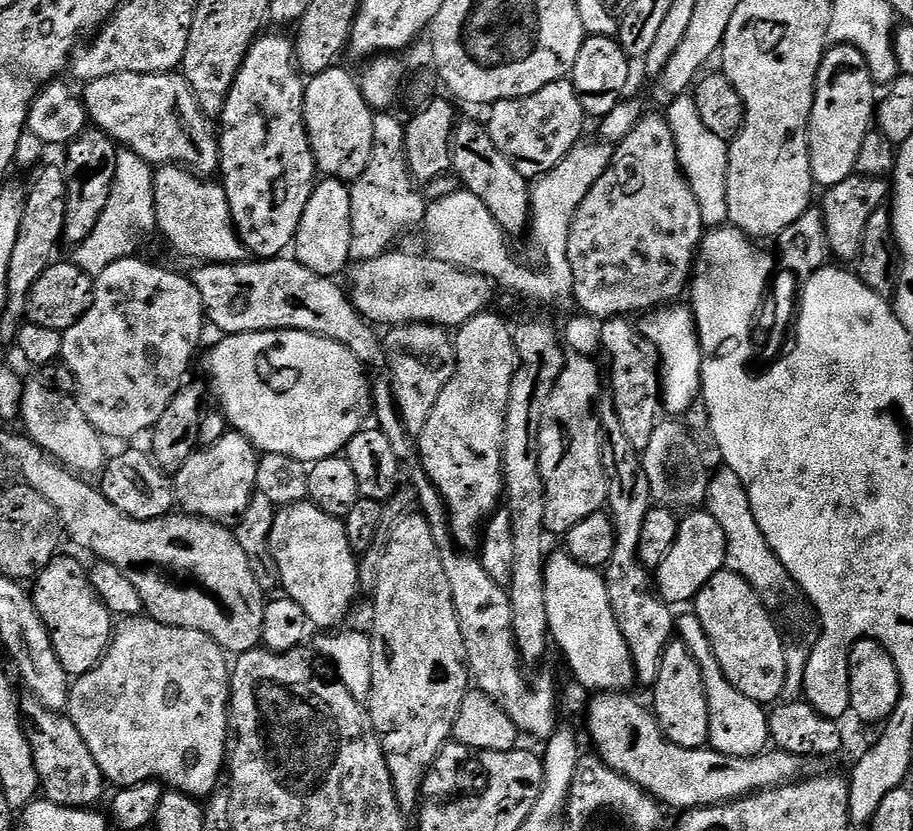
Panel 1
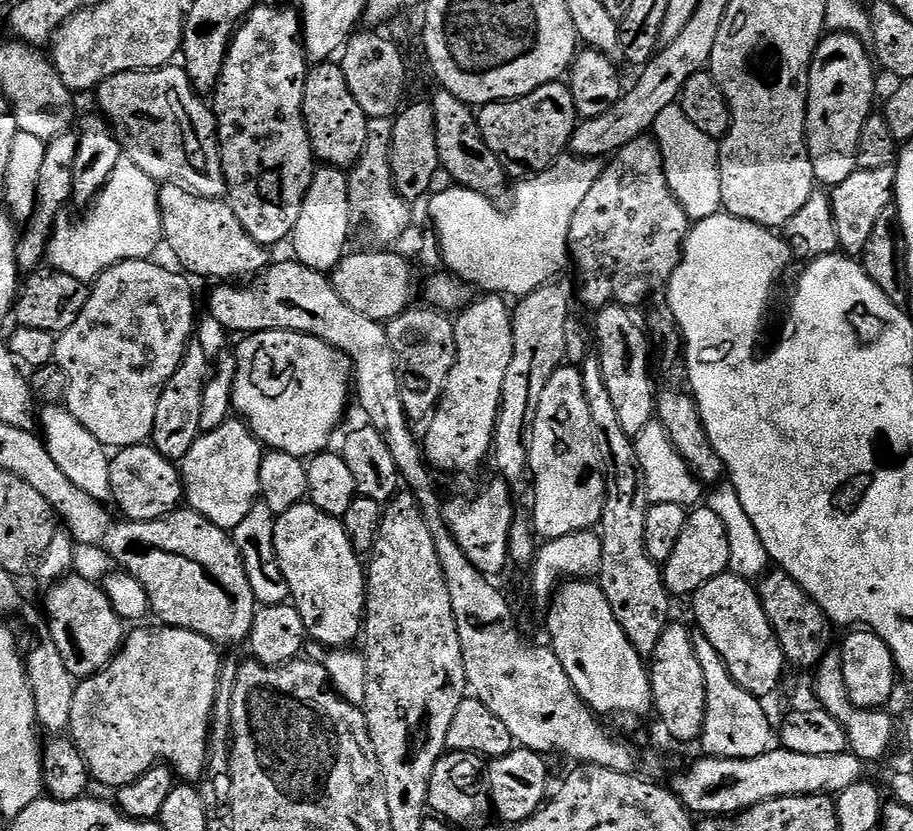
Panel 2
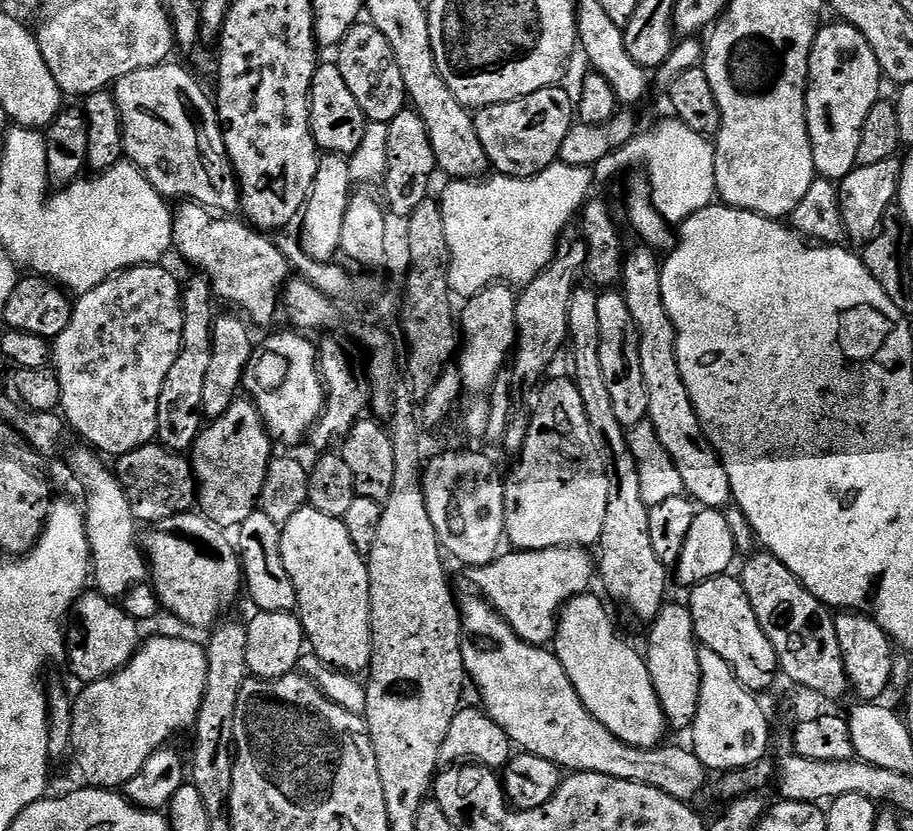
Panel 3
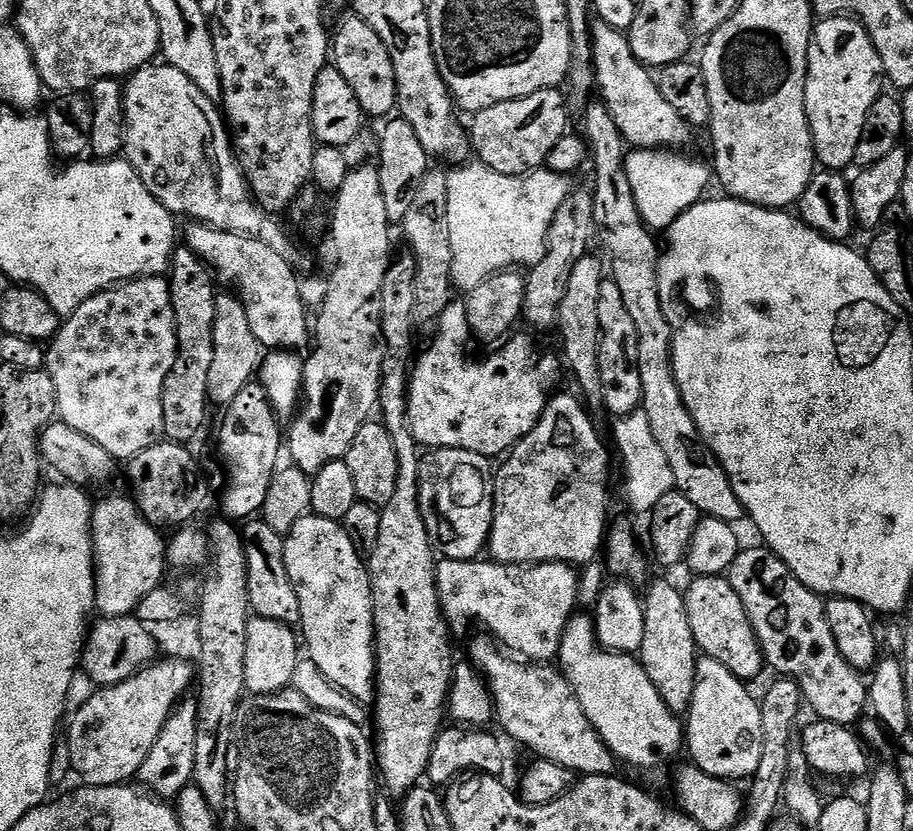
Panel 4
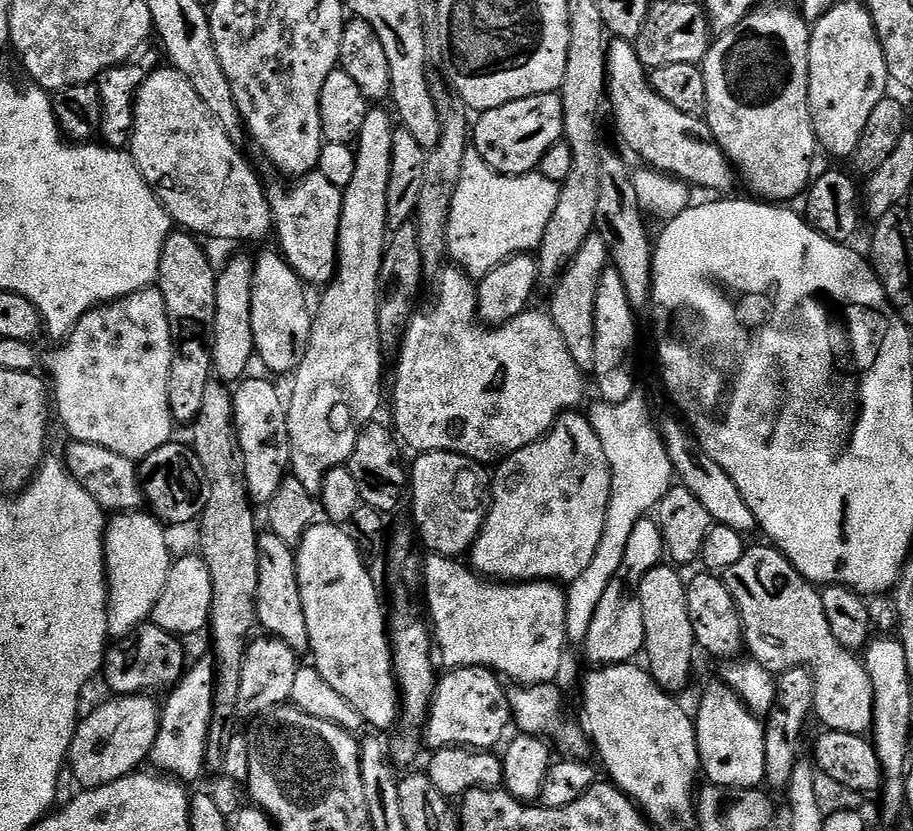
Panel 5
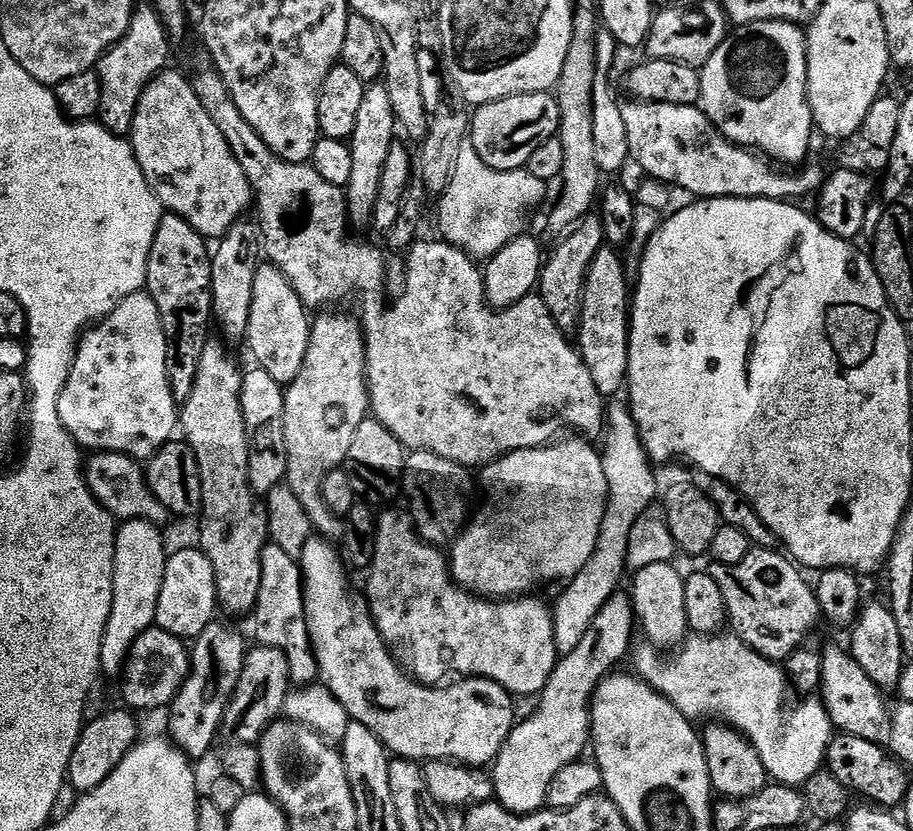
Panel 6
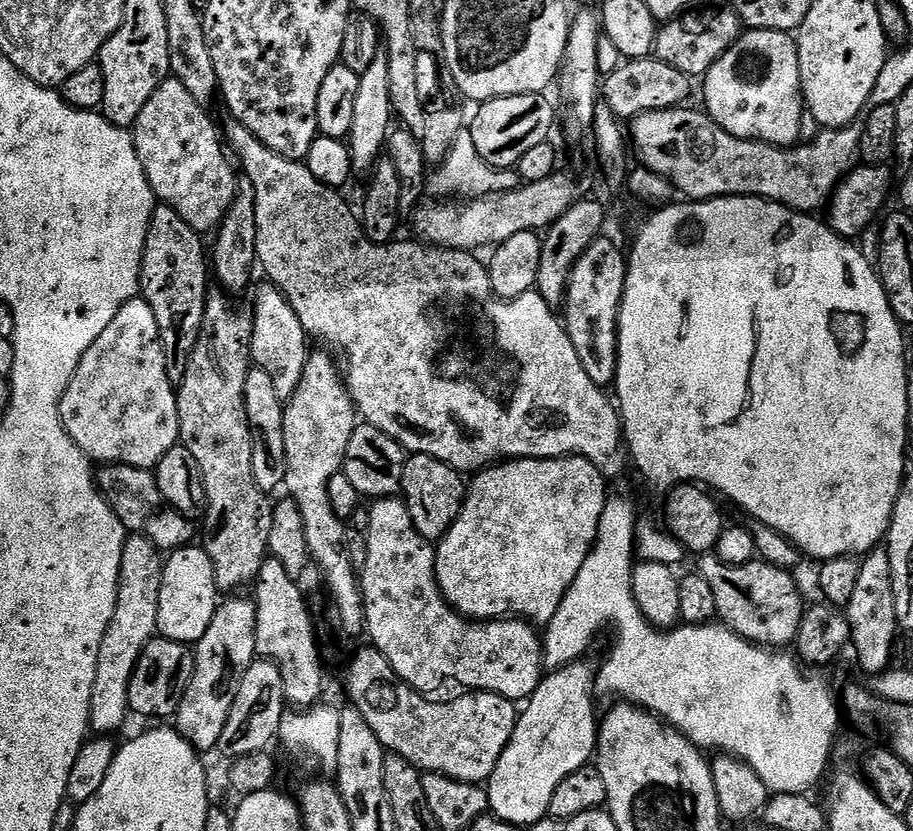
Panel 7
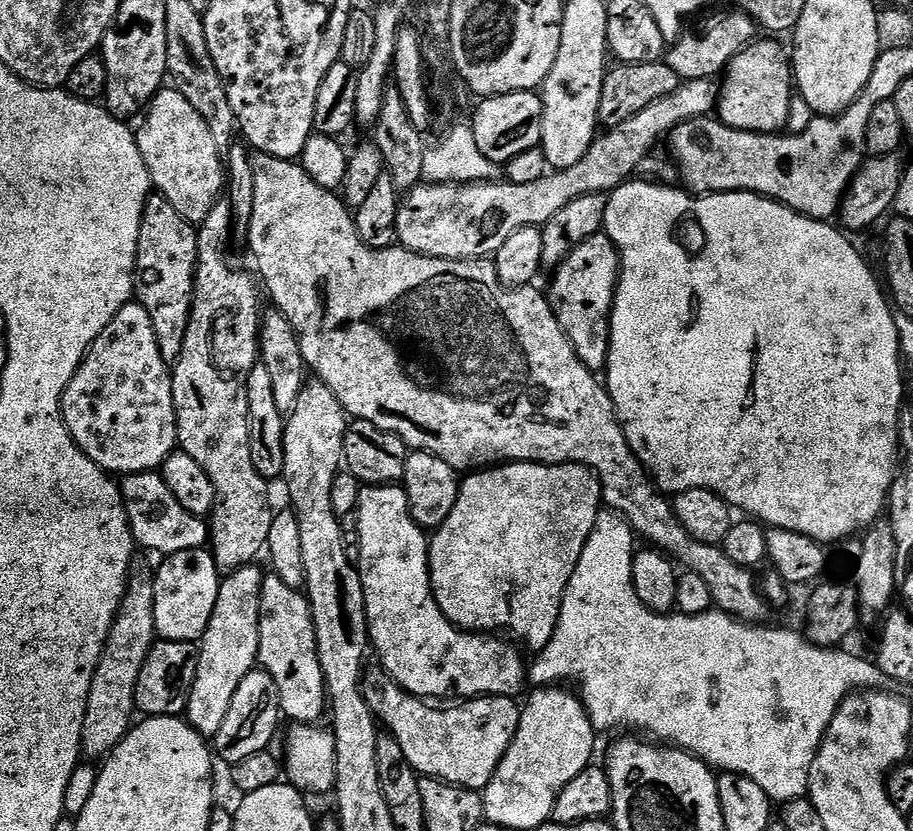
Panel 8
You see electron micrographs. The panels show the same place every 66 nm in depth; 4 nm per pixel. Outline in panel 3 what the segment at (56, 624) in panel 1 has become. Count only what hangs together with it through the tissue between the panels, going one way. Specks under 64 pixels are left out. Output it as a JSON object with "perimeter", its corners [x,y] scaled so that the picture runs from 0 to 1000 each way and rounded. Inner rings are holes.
{"perimeter":[[[104,710],[93,711],[84,722],[81,740],[72,756],[72,799],[92,823],[102,823],[104,818],[133,809],[153,781],[153,756],[151,747],[126,721]]]}

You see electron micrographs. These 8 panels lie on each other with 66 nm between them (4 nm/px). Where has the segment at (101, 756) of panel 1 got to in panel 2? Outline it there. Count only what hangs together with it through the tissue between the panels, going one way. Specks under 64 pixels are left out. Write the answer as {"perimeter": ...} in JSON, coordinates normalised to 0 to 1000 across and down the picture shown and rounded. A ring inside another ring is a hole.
{"perimeter":[[[170,755],[153,756],[150,761],[141,759],[136,775],[133,777],[131,783],[127,786],[122,799],[107,811],[89,817],[83,826],[81,851],[77,858],[77,874],[74,875],[77,889],[83,897],[84,903],[89,905],[100,937],[105,943],[106,941],[115,943],[119,951],[133,948],[151,936],[156,936],[156,931],[160,931],[160,927],[170,924],[172,919],[183,919],[189,930],[202,941],[218,940],[225,933],[228,923],[228,883],[232,878],[232,856],[234,854],[234,845],[239,835],[239,821],[241,819],[241,805],[243,803],[243,793],[241,794],[242,781],[233,775],[231,770],[226,769],[216,761],[209,761],[203,756]]]}

